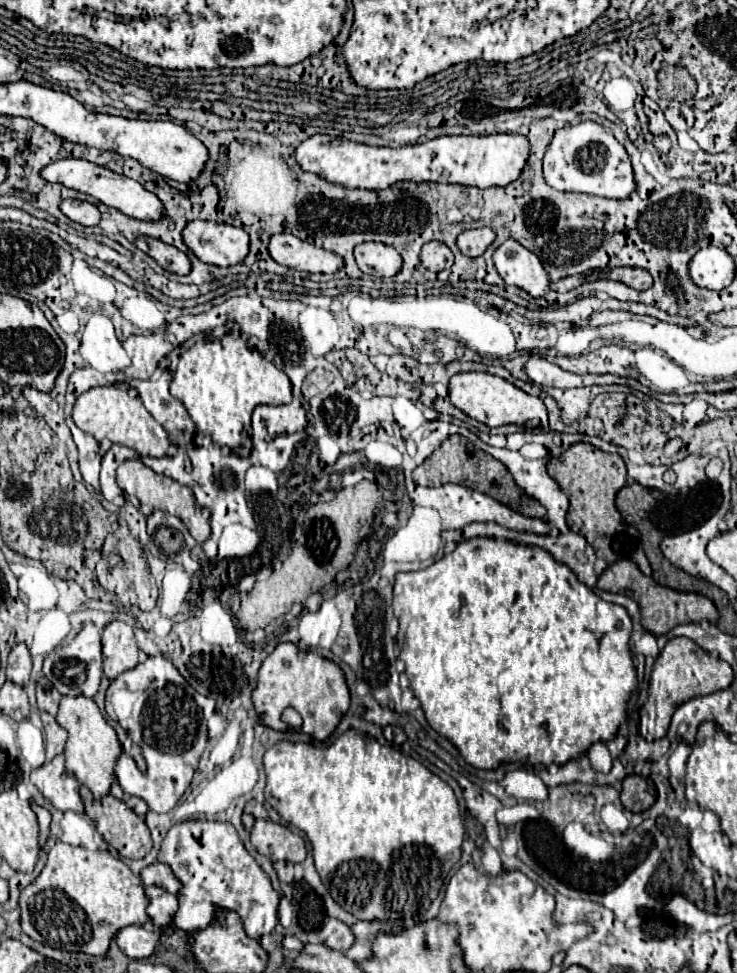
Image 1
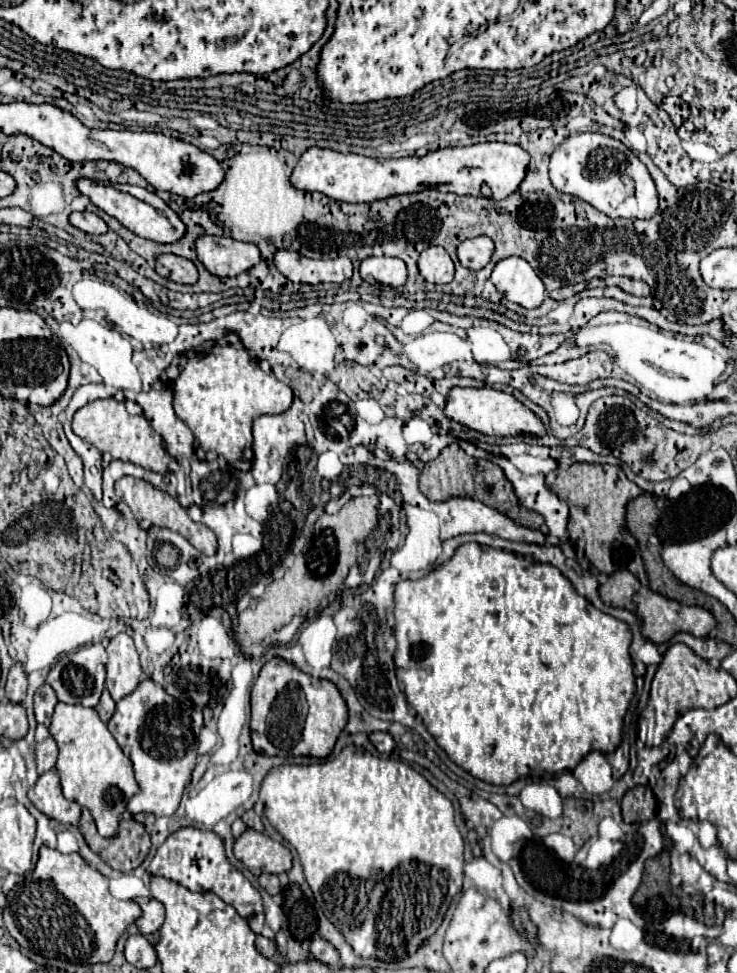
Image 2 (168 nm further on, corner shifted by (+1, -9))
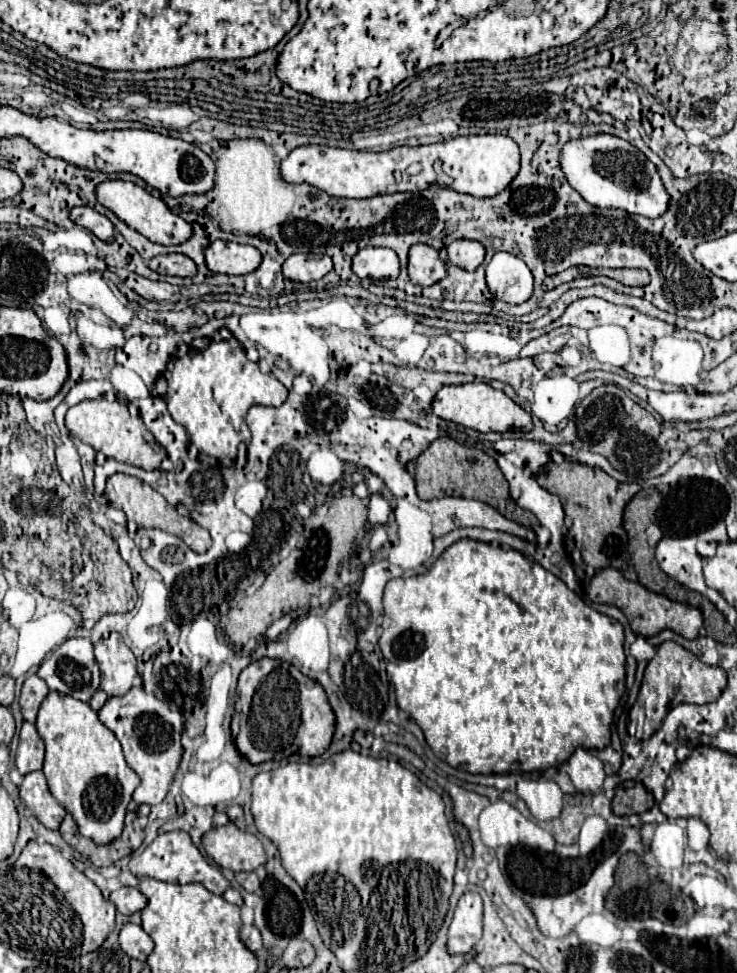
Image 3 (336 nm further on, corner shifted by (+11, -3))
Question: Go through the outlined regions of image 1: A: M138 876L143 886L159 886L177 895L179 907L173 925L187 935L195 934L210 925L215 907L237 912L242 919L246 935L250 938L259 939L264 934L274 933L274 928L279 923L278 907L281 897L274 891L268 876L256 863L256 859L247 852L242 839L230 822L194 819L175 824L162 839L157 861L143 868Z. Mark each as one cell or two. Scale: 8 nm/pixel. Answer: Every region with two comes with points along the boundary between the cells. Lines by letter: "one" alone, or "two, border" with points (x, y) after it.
A: two, border (156, 861), (165, 863), (181, 883), (182, 887), (178, 895)

